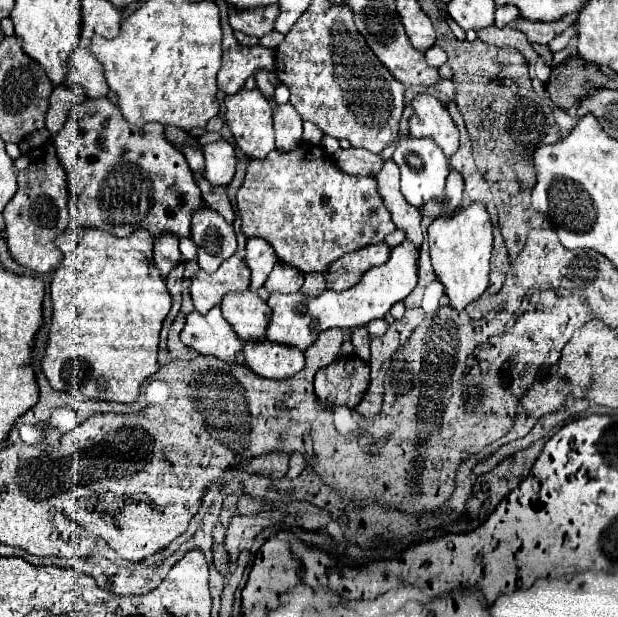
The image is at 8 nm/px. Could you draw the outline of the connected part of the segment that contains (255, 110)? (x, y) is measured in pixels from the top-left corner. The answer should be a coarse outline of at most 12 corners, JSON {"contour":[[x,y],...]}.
{"contour":[[259,88],[225,96],[225,122],[249,158],[275,148]]}

